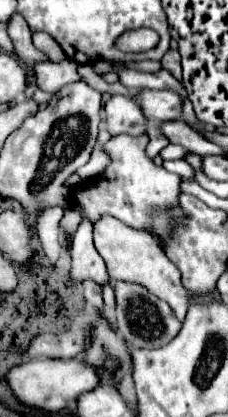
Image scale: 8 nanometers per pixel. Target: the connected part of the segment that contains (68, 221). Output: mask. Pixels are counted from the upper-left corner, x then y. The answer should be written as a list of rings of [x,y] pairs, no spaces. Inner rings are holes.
[[[69,208],[69,210],[65,212],[65,216],[63,216],[63,220],[61,220],[61,230],[65,230],[65,232],[69,232],[69,234],[73,234],[79,222],[81,222],[81,216],[79,216],[77,212],[73,212],[73,208]]]

